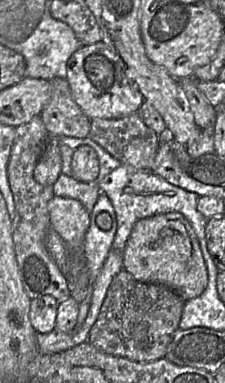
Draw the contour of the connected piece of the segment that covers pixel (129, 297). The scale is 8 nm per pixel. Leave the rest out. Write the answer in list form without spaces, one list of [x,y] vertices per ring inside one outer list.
[[[122,269],[107,290],[98,317],[89,331],[87,342],[99,351],[130,361],[146,363],[162,359],[179,329],[184,304],[185,300],[170,288],[160,284],[139,282]]]

